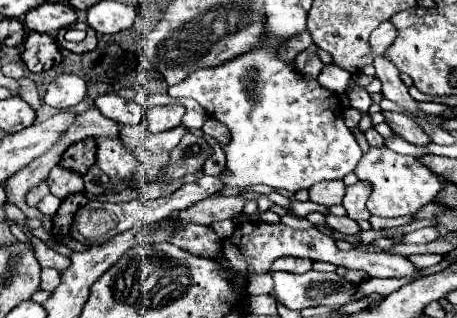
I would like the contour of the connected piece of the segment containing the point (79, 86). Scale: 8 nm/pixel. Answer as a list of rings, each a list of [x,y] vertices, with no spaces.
[[[62,73],[46,89],[44,101],[56,109],[68,109],[78,105],[88,93],[88,83],[76,73]]]

